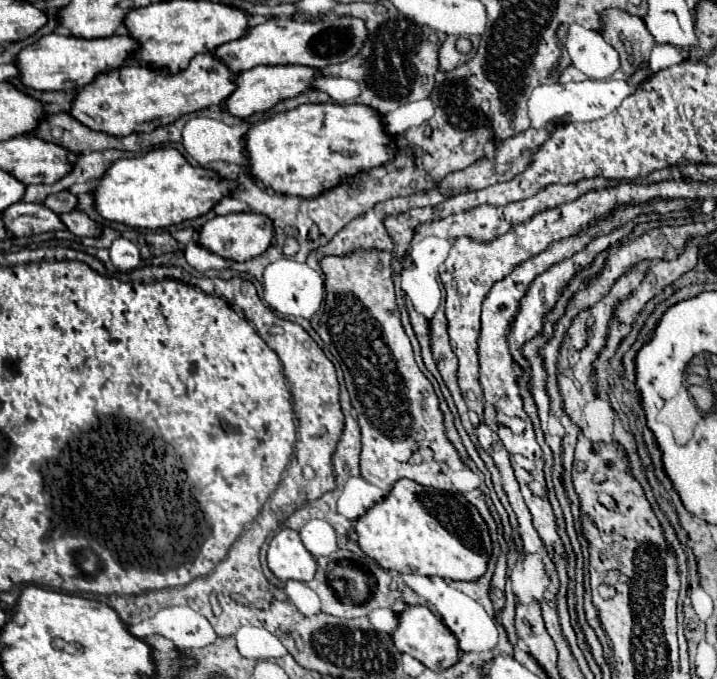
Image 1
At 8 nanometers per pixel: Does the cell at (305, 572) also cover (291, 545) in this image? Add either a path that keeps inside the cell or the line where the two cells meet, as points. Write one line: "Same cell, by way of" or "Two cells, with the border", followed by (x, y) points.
Same cell, by way of (305, 571), (295, 561)

